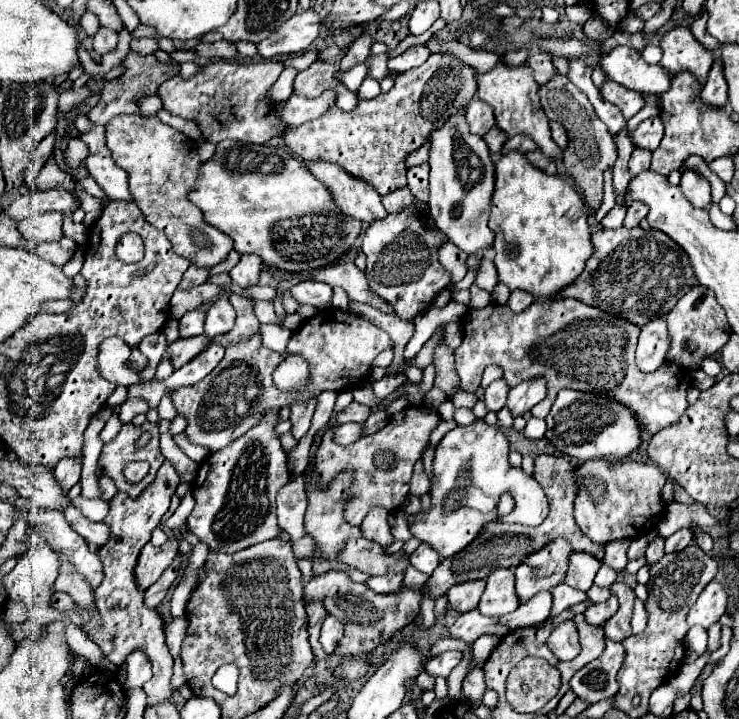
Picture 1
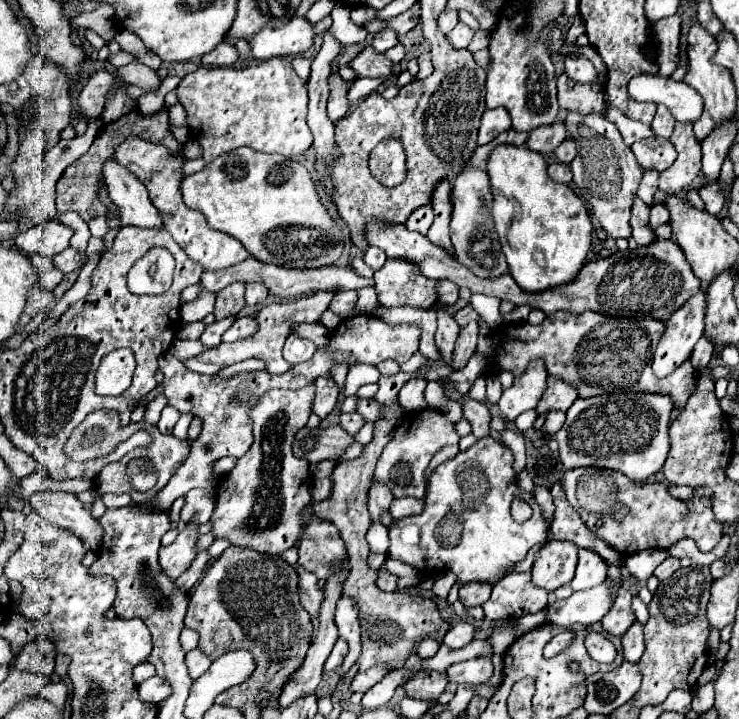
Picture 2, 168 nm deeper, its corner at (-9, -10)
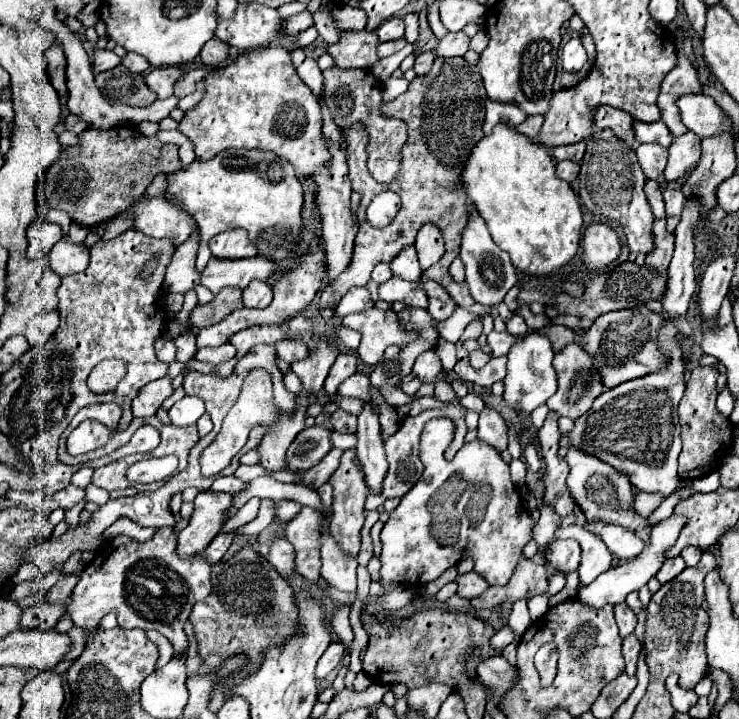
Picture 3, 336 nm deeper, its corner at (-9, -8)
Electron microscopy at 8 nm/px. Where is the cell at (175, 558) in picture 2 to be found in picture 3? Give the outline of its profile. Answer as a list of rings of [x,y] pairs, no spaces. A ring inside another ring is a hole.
[[[201,492],[195,498],[195,510],[187,524],[177,534],[177,556],[191,558],[207,548],[207,544],[219,534],[225,518],[225,508],[231,506],[231,494]]]

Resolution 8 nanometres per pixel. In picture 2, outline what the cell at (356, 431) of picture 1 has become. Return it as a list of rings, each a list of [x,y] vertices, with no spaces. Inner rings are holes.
[[[305,426],[295,436],[293,454],[313,464],[321,460],[337,460],[353,442],[355,442],[353,436],[347,434],[341,426],[331,426],[331,428]]]

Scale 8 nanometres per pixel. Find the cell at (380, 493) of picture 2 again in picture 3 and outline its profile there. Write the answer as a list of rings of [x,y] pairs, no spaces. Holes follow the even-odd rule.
[[[367,408],[359,414],[359,428],[357,428],[357,456],[363,464],[365,472],[365,484],[371,492],[381,494],[383,490],[383,480],[387,474],[387,460],[385,460],[385,450],[383,450],[383,440],[381,440],[381,426],[377,414]]]

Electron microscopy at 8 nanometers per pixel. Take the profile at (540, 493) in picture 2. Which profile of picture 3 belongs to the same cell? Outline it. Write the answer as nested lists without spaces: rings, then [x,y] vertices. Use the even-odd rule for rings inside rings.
[[[579,526],[559,527],[555,532],[556,539],[575,538],[581,546],[581,564],[579,564],[579,580],[581,584],[591,584],[601,572],[611,568],[611,552],[595,534],[579,528]]]

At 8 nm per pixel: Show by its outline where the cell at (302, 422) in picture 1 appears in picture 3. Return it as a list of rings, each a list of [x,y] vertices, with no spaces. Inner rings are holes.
[[[341,352],[335,360],[335,364],[331,366],[329,370],[329,376],[325,380],[325,392],[329,396],[337,394],[337,388],[341,386],[343,380],[347,380],[351,374],[355,374],[355,364],[357,364],[357,358],[353,356],[355,352]]]

